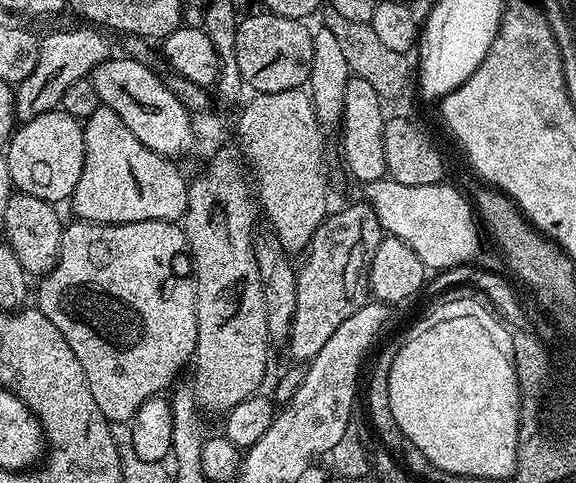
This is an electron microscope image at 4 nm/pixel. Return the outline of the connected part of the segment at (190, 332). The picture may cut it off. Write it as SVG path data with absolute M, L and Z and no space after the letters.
M70 220L62 231L62 243L53 269L36 282L35 308L47 315L51 323L55 323L63 339L67 339L71 351L75 351L75 359L79 359L79 367L83 367L83 375L87 375L91 395L95 395L95 403L99 403L99 411L103 411L103 415L111 423L132 422L135 411L139 411L139 407L143 407L147 399L164 394L164 389L168 390L178 380L177 372L184 365L186 368L197 352L197 287L191 276L189 244L184 228L172 221L126 221L123 225L100 225L90 221Z

